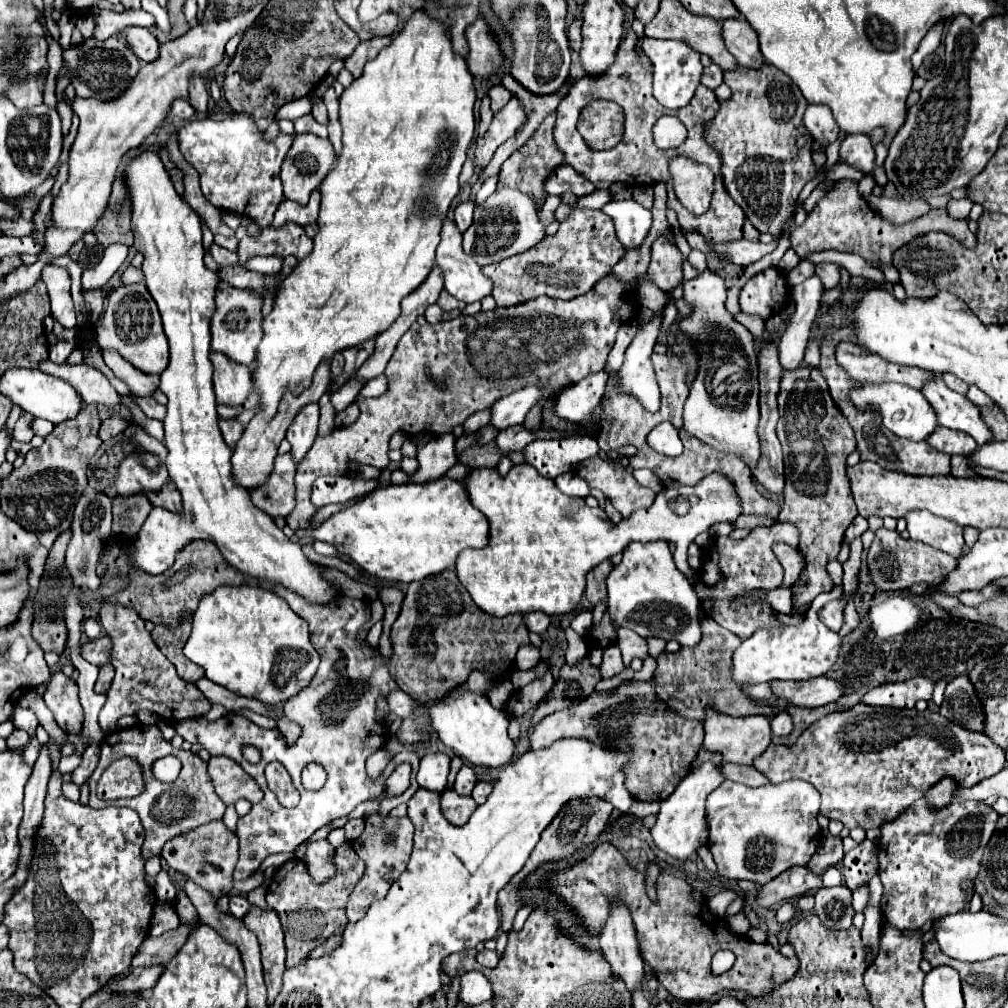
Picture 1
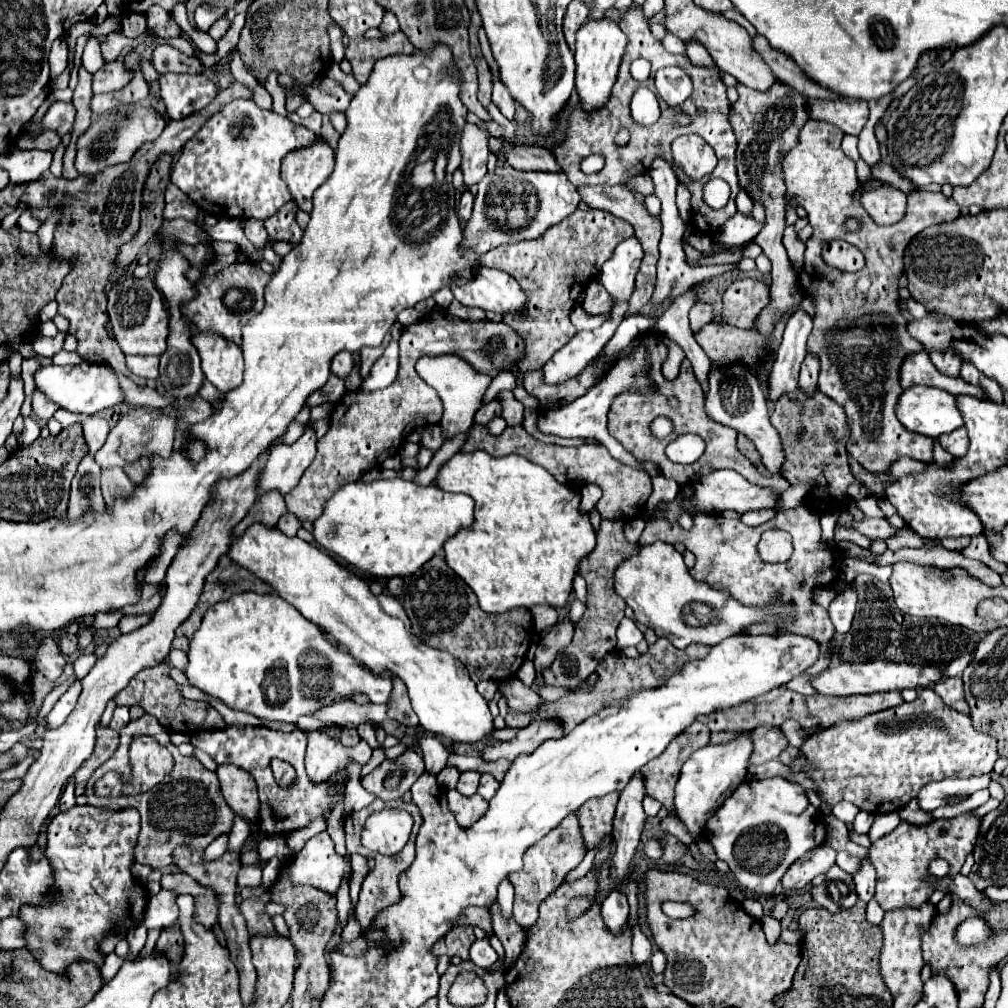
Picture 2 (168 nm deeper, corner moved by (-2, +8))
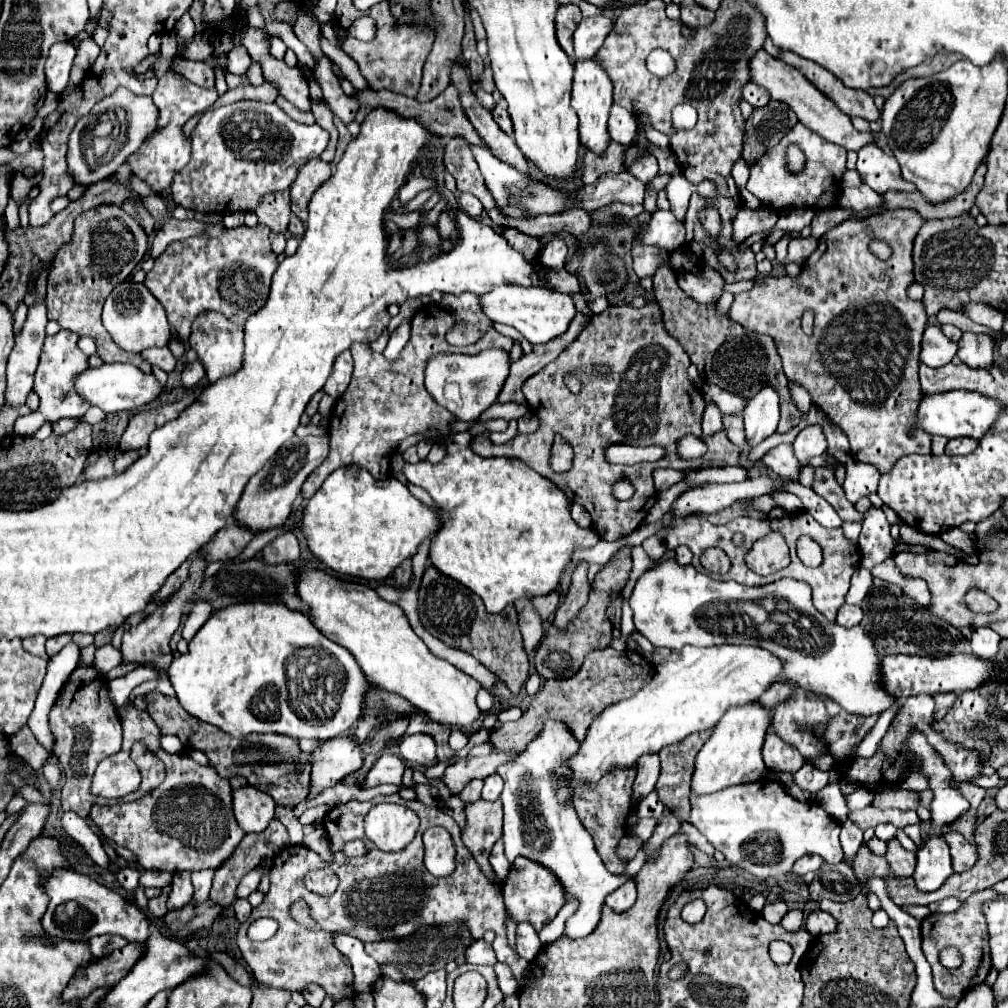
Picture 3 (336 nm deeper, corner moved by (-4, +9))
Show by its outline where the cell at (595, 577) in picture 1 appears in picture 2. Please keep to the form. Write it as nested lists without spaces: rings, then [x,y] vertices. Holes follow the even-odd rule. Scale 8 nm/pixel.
[[[601,521],[601,531],[597,535],[597,547],[595,551],[583,559],[579,563],[579,571],[583,573],[585,581],[587,581],[587,611],[585,615],[579,619],[579,623],[575,625],[575,637],[573,641],[557,655],[557,659],[553,661],[553,665],[543,669],[543,679],[547,685],[557,685],[557,687],[577,687],[577,683],[585,681],[595,669],[597,663],[615,649],[617,645],[617,625],[623,619],[623,611],[625,611],[625,601],[615,593],[613,589],[613,573],[617,569],[617,565],[623,559],[629,559],[633,555],[637,555],[639,545],[629,543],[623,535],[623,523],[609,523],[609,521]]]

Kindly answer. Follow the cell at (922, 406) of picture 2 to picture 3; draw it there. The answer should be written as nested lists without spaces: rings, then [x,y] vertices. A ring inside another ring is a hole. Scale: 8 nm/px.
[[[949,390],[949,394],[925,394],[919,402],[917,424],[931,436],[939,434],[945,438],[959,438],[959,436],[981,438],[987,432],[987,428],[993,424],[993,420],[997,418],[999,410],[1003,410],[999,402],[977,392]]]

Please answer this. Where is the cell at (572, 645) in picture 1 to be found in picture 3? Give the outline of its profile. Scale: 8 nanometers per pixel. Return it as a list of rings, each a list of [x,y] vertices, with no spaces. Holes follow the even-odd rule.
[[[551,592],[551,594],[547,594],[547,596],[537,596],[537,598],[533,598],[531,602],[533,602],[535,610],[539,612],[541,620],[549,620],[549,616],[551,616],[551,614],[557,610],[557,606],[559,606],[559,594],[557,594],[557,592]]]

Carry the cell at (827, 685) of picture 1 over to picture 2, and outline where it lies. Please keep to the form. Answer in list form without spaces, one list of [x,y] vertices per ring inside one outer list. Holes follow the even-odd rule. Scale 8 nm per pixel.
[[[867,661],[867,663],[833,663],[821,675],[813,677],[811,683],[817,693],[823,695],[871,695],[885,691],[903,691],[903,689],[927,689],[943,679],[943,673],[935,667],[919,667],[909,663],[895,661]]]

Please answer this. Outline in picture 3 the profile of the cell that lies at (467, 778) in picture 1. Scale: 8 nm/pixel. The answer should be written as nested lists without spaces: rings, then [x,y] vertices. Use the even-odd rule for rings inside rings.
[[[473,780],[469,782],[461,792],[459,792],[459,798],[463,802],[475,802],[481,798],[481,788],[483,788],[483,780]]]

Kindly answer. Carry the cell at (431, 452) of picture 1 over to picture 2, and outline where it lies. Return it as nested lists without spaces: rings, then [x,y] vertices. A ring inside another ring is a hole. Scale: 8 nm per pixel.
[[[441,355],[441,357],[421,357],[417,361],[417,373],[419,377],[431,385],[445,407],[443,419],[441,419],[441,429],[447,437],[453,437],[457,433],[469,431],[473,425],[473,417],[477,409],[483,405],[483,395],[491,383],[491,377],[485,373],[477,373],[465,359],[457,355]]]

